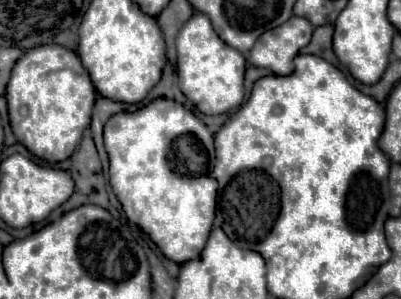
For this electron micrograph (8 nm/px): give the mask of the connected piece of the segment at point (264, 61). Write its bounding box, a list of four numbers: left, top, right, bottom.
[248,16,314,74]

